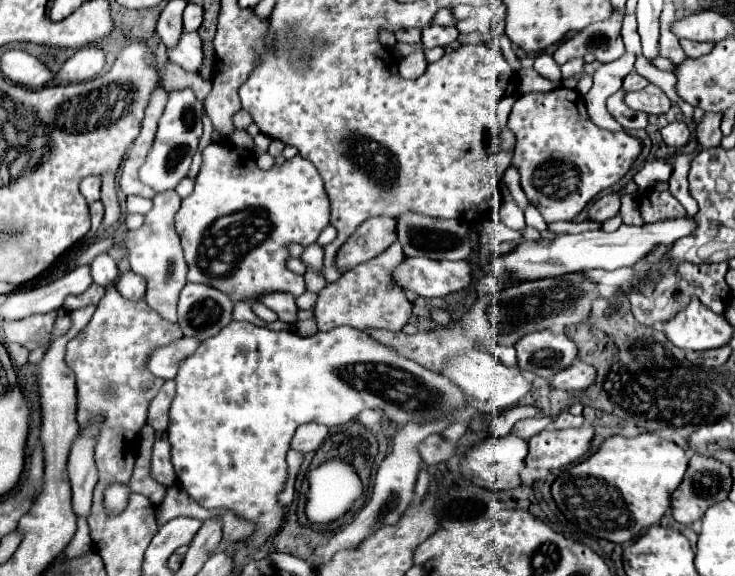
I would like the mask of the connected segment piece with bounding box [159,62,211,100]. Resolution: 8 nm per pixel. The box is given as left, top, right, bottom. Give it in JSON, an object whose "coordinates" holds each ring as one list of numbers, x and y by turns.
{"coordinates":[[167,62,165,70,159,72,161,80,163,80,163,86,165,90,177,90,181,86,191,86,193,92,197,94,199,100,203,100,211,88,209,80,203,80,199,74,193,74,193,72,185,72,183,68,179,68,177,64,171,64]]}

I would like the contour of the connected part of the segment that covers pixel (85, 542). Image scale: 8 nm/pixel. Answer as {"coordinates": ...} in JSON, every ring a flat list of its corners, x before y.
{"coordinates":[[79,518,77,520,77,534,73,536,73,540,69,542,69,550,71,554,67,558,81,558,85,554,91,552,91,536,89,536,89,526,87,526,87,520]]}

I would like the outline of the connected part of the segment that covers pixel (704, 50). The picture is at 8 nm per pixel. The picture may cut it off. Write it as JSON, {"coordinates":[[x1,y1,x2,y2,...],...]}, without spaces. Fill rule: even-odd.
{"coordinates":[[681,40,681,46,685,50,687,56,691,58,697,58,697,56,703,56,703,54,709,54,713,50,713,42,691,42,691,40]]}

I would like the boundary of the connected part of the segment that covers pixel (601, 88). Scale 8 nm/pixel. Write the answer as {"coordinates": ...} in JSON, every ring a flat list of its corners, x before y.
{"coordinates":[[627,52,623,58,619,58,615,64,603,64,595,74,593,74,593,86,585,96,585,104,587,104,587,112,591,116,591,120,607,130,623,130,613,116,607,112,605,108,605,100,615,94,621,88,621,80,623,76,627,76,629,72,633,72,635,68,635,54]]}

